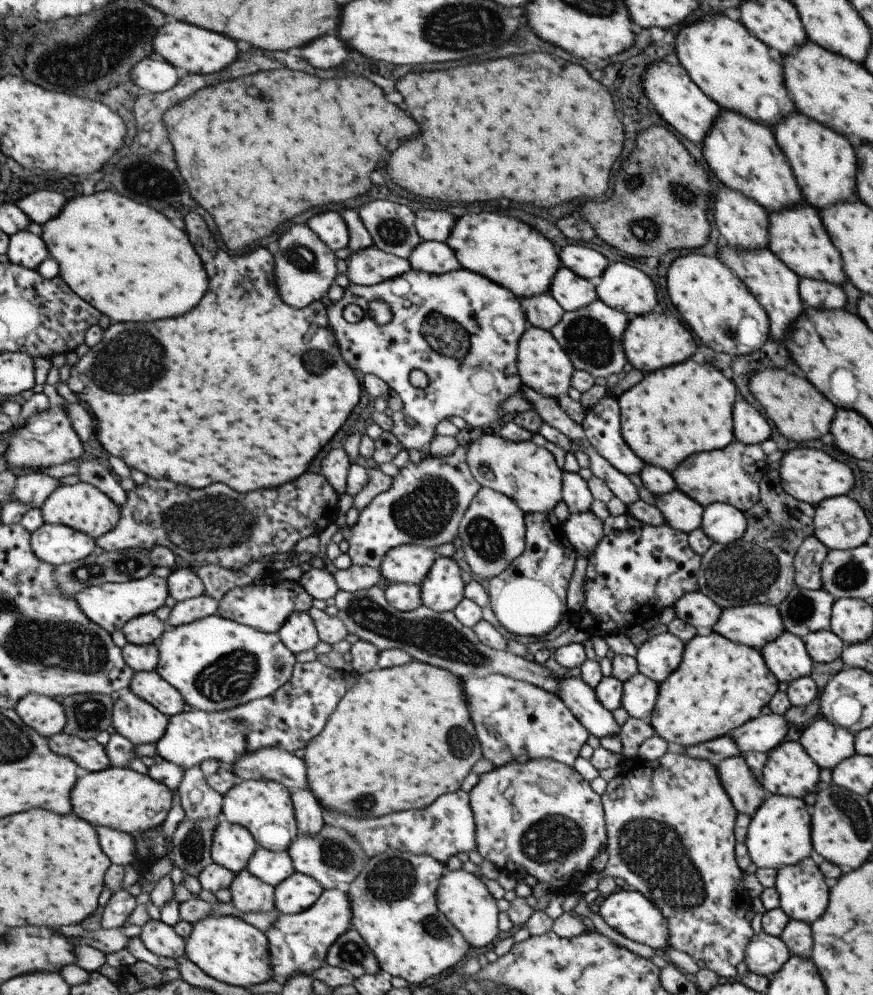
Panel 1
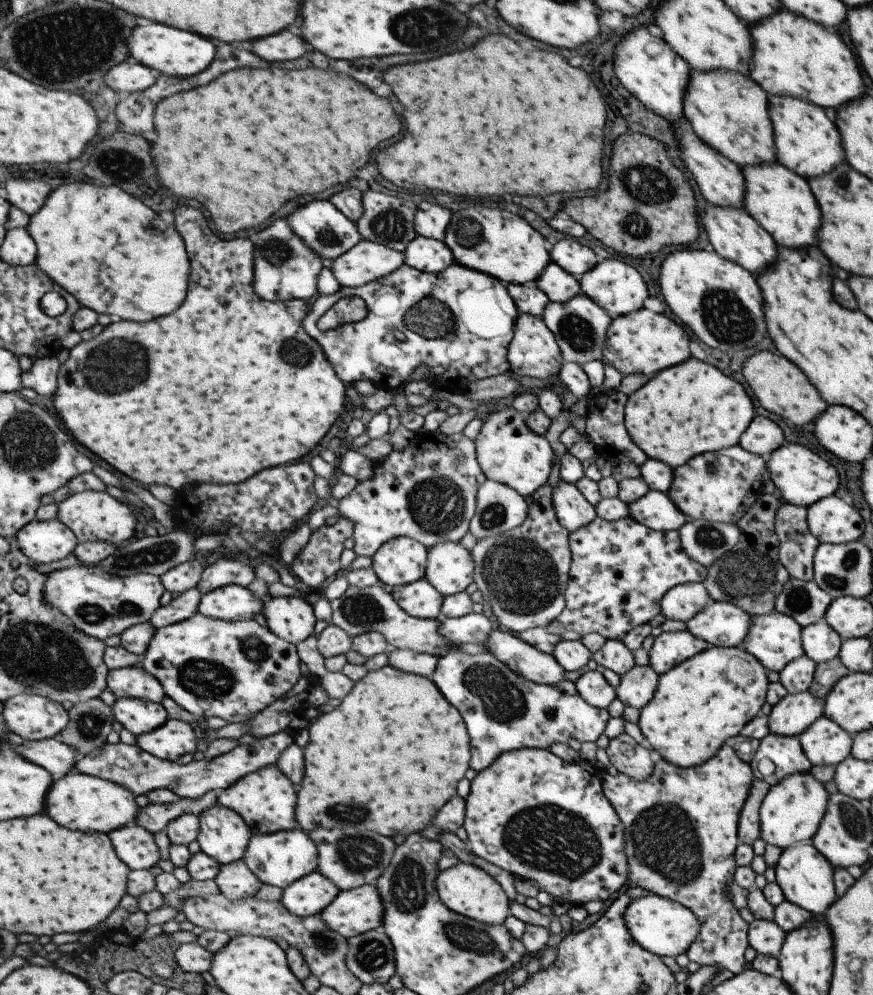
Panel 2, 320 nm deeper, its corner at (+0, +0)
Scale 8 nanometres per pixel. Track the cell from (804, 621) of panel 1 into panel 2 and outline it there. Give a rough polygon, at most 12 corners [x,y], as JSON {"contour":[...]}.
{"contour":[[789,577],[774,610],[803,628],[831,601],[813,579]]}

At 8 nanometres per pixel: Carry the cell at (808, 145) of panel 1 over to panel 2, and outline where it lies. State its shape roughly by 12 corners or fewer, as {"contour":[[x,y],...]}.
{"contour":[[767,96],[778,163],[807,180],[844,160],[836,124]]}

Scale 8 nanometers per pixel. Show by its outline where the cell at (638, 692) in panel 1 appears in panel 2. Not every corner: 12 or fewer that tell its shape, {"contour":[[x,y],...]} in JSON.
{"contour":[[634,664],[620,676],[616,697],[639,710],[657,681],[651,667]]}

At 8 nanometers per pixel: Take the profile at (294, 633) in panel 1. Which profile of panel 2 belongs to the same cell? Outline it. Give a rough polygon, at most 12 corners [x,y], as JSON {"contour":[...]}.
{"contour":[[297,596],[266,597],[273,632],[295,644],[313,635],[314,605]]}

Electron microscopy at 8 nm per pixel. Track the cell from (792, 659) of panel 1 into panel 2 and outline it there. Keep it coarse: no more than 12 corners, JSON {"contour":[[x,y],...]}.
{"contour":[[775,610],[750,615],[740,647],[778,673],[804,653],[801,629]]}

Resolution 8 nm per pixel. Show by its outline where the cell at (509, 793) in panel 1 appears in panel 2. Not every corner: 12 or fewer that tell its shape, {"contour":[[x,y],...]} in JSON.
{"contour":[[499,755],[472,780],[471,854],[555,902],[628,885],[595,763]]}

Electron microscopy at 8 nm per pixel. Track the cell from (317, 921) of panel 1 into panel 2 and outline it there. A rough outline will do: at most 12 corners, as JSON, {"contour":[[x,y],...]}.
{"contour":[[375,885],[339,891],[319,914],[344,939],[382,926]]}

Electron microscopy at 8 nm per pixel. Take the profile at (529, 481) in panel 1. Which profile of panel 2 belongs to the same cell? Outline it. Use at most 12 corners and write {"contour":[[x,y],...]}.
{"contour":[[513,407],[474,438],[487,479],[522,497],[546,483],[553,449]]}

